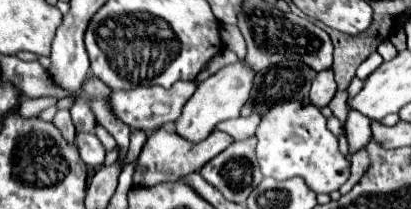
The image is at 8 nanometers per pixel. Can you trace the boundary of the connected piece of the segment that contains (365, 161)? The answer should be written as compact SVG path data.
M361 147L359 151L357 151L357 155L353 155L353 163L351 163L351 177L349 177L349 181L339 189L341 193L347 193L347 191L351 191L351 187L355 185L355 183L359 183L359 179L371 169L371 159L369 159L369 153L367 153L367 147Z

